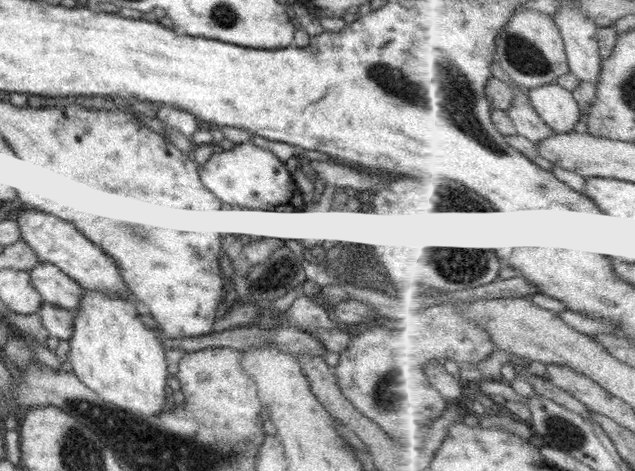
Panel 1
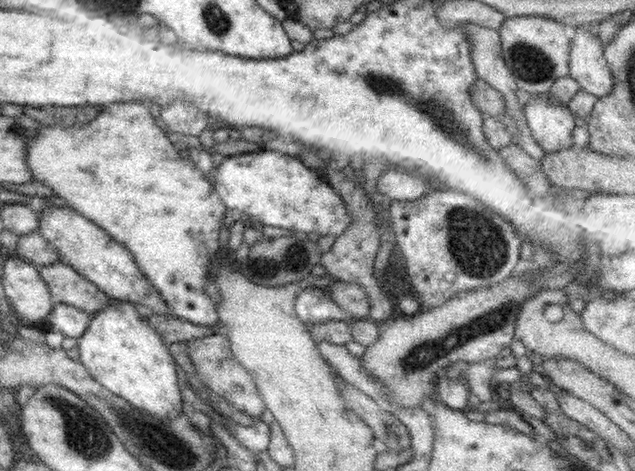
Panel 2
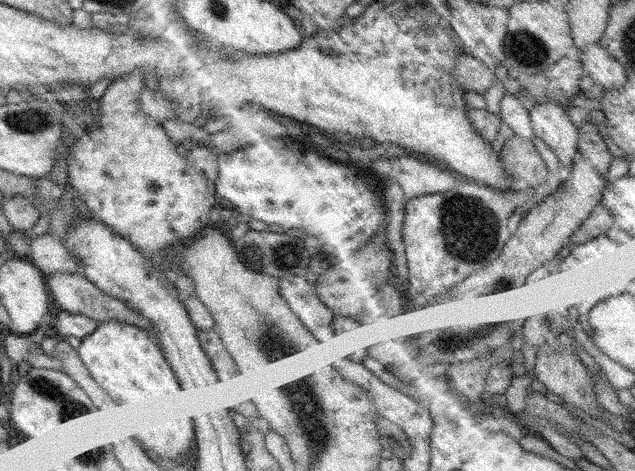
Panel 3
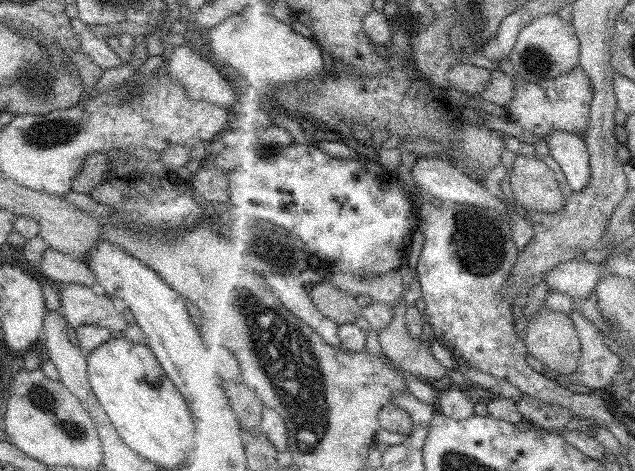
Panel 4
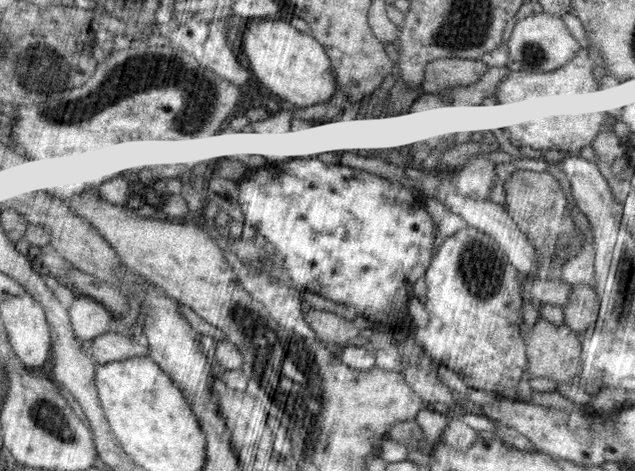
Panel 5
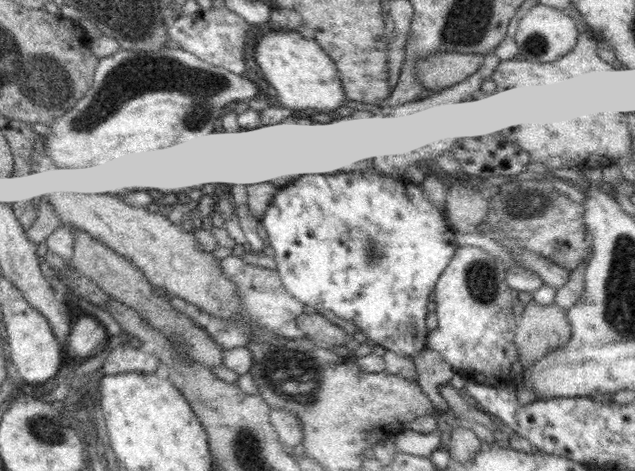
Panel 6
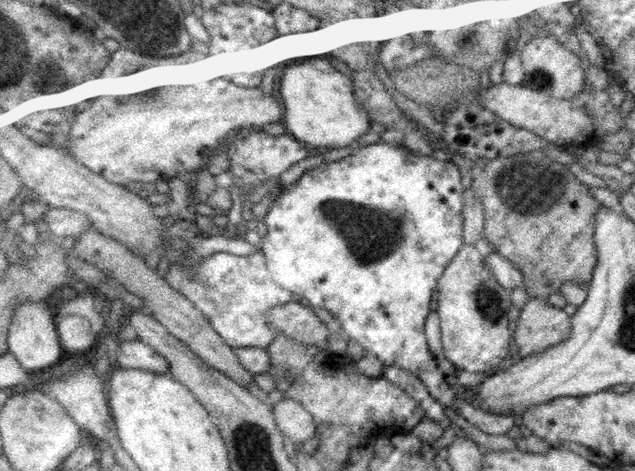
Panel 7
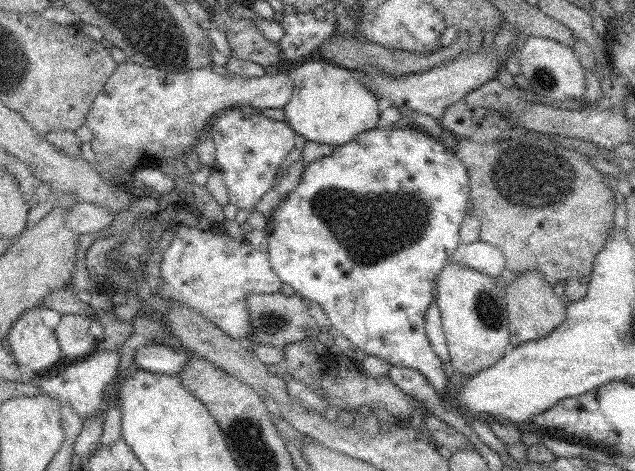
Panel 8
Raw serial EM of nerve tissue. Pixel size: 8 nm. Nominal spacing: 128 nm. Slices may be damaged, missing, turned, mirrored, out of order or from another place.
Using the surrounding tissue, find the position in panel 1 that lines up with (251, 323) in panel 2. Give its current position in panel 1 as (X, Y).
(246, 337)

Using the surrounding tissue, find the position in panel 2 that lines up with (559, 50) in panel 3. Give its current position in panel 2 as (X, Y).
(561, 65)

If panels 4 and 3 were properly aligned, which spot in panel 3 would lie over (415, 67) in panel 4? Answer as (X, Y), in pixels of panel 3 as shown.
(407, 55)

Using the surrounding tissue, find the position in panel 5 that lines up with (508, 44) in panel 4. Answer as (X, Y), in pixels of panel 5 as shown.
(506, 37)

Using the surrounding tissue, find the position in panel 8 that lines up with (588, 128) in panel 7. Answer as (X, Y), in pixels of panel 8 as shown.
(586, 122)

